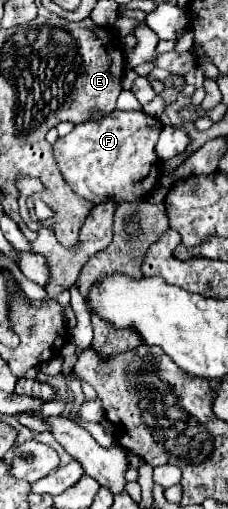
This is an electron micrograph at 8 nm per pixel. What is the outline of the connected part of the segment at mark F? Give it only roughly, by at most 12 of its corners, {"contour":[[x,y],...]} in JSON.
{"contour":[[113,111],[53,145],[91,203],[141,203],[161,179],[161,121]]}

